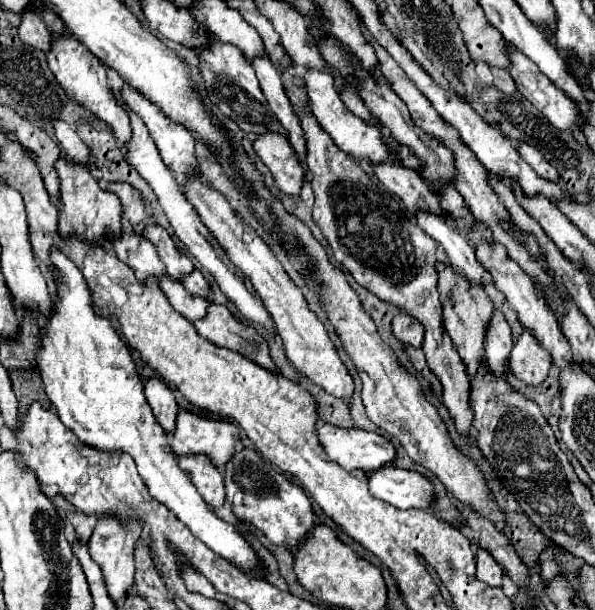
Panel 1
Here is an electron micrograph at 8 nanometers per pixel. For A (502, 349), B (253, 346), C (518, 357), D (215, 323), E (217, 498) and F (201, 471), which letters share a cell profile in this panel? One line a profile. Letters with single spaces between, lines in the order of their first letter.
A
B D
C
E F

